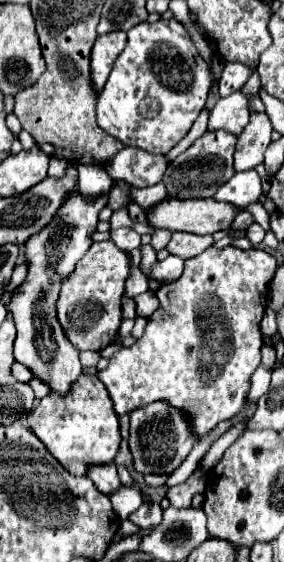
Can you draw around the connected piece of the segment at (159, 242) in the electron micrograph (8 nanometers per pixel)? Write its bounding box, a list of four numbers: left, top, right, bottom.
[151,228,171,250]

